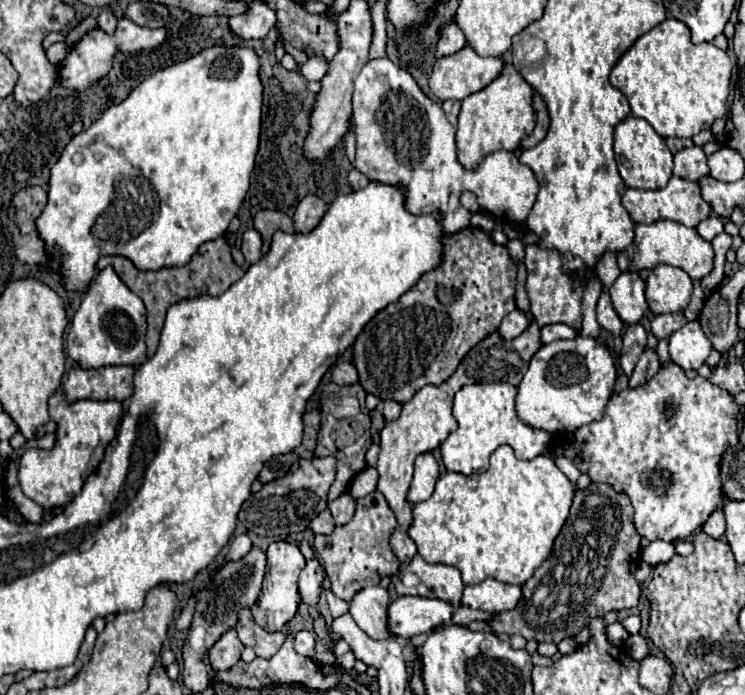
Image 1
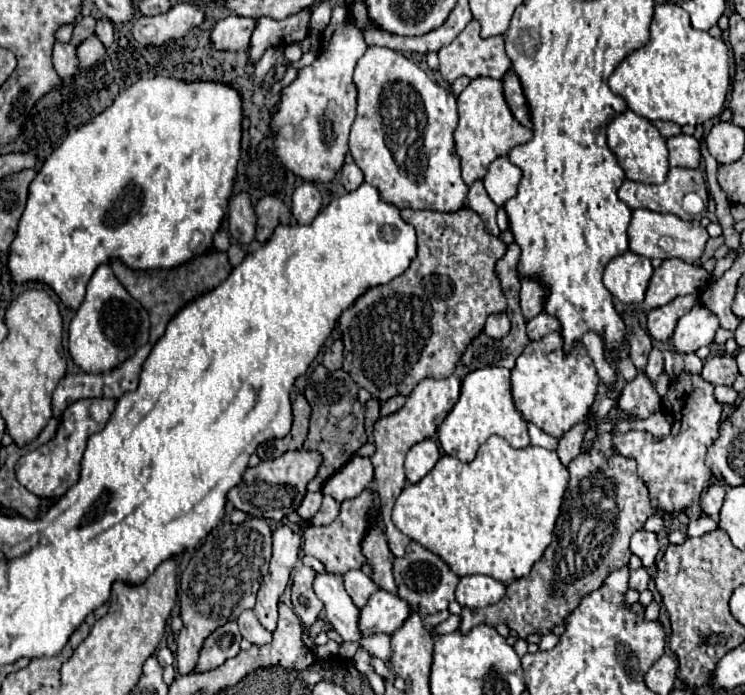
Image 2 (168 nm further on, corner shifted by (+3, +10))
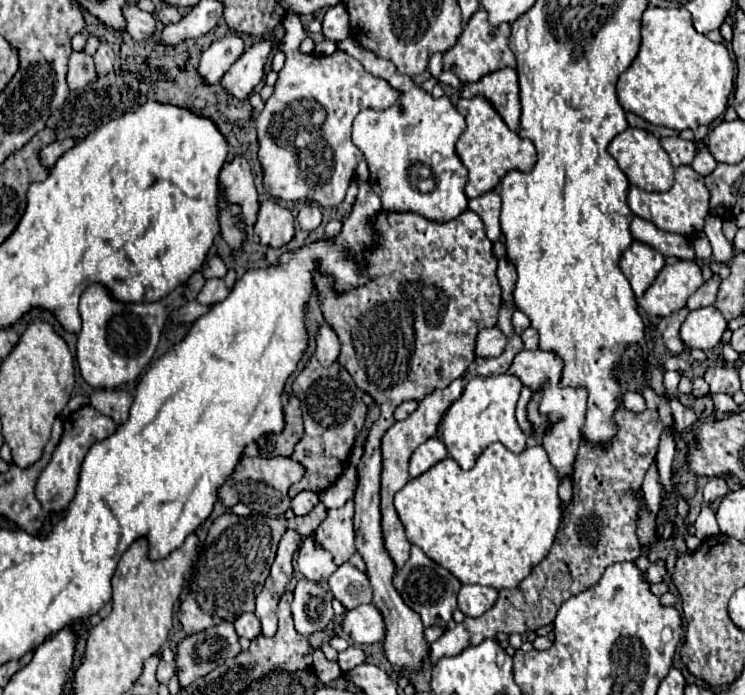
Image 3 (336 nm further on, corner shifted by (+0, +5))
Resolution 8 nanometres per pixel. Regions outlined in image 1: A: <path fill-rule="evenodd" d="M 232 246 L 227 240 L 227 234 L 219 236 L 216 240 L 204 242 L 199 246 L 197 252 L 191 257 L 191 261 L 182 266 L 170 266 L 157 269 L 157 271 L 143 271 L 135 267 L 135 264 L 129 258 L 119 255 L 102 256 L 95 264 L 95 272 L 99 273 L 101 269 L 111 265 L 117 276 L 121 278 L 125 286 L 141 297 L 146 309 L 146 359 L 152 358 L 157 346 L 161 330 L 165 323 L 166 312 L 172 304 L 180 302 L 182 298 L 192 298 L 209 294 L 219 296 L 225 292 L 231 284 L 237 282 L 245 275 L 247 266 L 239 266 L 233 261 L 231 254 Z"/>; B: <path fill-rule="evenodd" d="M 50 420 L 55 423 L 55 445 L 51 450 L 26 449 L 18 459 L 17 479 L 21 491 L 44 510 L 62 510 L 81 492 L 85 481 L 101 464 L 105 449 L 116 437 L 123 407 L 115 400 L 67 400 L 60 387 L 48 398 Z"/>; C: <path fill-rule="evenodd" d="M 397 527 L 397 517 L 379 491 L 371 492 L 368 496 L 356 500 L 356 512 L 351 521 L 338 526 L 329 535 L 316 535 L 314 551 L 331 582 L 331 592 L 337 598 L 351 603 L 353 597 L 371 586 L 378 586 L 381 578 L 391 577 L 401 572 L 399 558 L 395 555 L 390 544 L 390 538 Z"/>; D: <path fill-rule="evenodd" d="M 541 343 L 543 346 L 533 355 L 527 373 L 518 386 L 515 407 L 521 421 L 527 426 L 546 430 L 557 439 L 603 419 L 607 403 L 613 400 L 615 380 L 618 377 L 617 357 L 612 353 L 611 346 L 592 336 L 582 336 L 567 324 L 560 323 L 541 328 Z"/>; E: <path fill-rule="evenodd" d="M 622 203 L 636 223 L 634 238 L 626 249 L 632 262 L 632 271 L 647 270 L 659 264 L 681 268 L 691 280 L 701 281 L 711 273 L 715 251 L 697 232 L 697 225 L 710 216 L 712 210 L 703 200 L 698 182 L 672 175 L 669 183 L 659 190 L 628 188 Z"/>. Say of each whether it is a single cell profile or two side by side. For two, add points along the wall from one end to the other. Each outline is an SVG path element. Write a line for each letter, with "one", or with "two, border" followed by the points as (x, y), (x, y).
A: one
B: one
C: one
D: two, border (578, 334), (570, 339), (555, 339), (543, 345)
E: two, border (636, 224), (651, 223), (657, 219), (671, 219), (688, 227), (695, 228)

